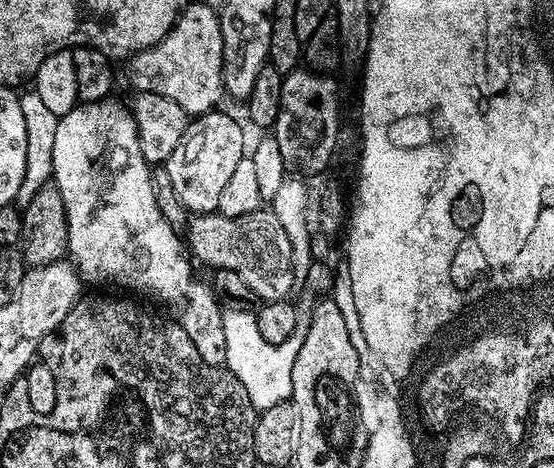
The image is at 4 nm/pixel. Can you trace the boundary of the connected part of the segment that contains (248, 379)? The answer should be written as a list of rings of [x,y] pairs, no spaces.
[[[296,302],[297,326],[287,339],[278,345],[267,343],[263,335],[259,335],[256,312],[247,310],[231,310],[222,308],[223,332],[227,338],[227,359],[224,368],[229,369],[243,383],[247,391],[247,399],[251,399],[254,409],[260,411],[267,407],[275,407],[275,403],[283,403],[293,396],[293,368],[295,355],[299,355],[299,347],[303,347],[305,336],[309,330],[310,302]]]

